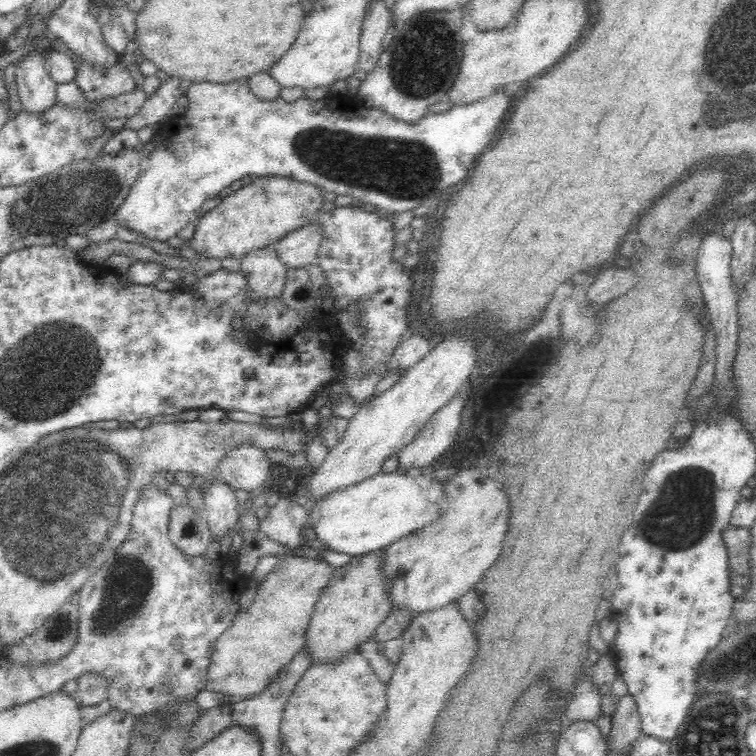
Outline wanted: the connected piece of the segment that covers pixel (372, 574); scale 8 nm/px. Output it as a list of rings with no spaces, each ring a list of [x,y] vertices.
[[[388,546],[379,550],[372,550],[358,556],[351,556],[350,562],[344,566],[333,568],[330,580],[322,588],[319,599],[316,602],[310,626],[308,626],[307,645],[314,651],[316,661],[324,661],[331,657],[340,657],[349,653],[357,652],[360,642],[367,640],[382,623],[382,619],[387,618],[394,606],[392,596],[393,576],[385,570],[385,556]]]

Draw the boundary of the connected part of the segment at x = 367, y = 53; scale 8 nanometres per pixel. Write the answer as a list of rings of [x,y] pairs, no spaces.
[[[384,2],[371,4],[363,22],[355,70],[364,70],[369,73],[376,68],[383,51],[382,40],[390,26],[391,14]]]

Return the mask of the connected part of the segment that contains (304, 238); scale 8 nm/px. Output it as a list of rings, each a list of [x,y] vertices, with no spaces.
[[[310,222],[275,241],[276,257],[287,270],[306,267],[308,262],[315,260],[318,242],[320,229]]]

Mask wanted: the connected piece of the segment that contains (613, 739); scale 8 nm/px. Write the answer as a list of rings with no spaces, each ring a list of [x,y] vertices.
[[[628,693],[619,700],[619,709],[611,720],[613,727],[608,742],[608,748],[616,749],[617,754],[620,748],[633,743],[641,732],[641,716],[634,697]]]

